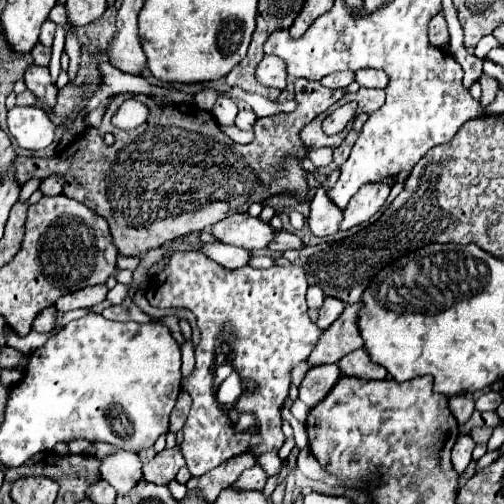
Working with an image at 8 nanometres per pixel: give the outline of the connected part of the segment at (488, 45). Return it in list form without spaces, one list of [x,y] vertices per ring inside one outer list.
[[[489,34],[489,36],[485,36],[485,38],[475,46],[475,54],[477,54],[479,58],[485,58],[487,52],[489,52],[491,48],[495,48],[495,46],[501,46],[501,44],[499,44],[499,40],[497,40],[493,34]]]

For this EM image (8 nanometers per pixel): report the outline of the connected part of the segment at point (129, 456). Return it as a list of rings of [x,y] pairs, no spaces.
[[[119,450],[101,462],[101,478],[107,480],[119,494],[129,494],[143,478],[143,464],[137,454]]]

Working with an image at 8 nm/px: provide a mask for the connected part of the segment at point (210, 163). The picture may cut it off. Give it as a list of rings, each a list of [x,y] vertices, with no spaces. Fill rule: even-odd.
[[[305,78],[297,80],[297,82],[295,82],[295,100],[299,102],[297,110],[291,112],[291,114],[279,114],[279,116],[269,116],[269,118],[257,118],[257,122],[255,122],[255,126],[253,126],[255,140],[253,140],[251,144],[247,144],[247,146],[235,144],[231,138],[227,138],[225,134],[221,134],[219,124],[213,122],[213,114],[209,114],[209,112],[205,112],[205,110],[197,110],[193,104],[169,104],[169,106],[159,106],[159,104],[157,104],[151,96],[147,96],[147,94],[117,94],[117,96],[109,102],[109,110],[105,110],[105,118],[101,120],[101,126],[97,126],[97,128],[87,128],[87,130],[85,130],[83,134],[79,134],[73,142],[69,142],[57,156],[53,156],[53,158],[33,158],[33,156],[23,156],[23,164],[21,164],[21,166],[15,166],[15,168],[17,168],[17,180],[19,180],[21,184],[25,184],[25,182],[27,182],[29,178],[33,178],[33,176],[43,180],[43,178],[47,178],[47,176],[51,176],[51,174],[63,174],[63,176],[65,176],[63,194],[67,194],[69,198],[77,198],[77,192],[85,190],[85,196],[93,202],[95,212],[101,214],[103,218],[107,218],[109,228],[111,228],[113,242],[115,242],[115,246],[117,246],[117,250],[119,250],[121,256],[137,256],[137,254],[145,254],[147,250],[159,248],[159,246],[163,246],[165,242],[171,242],[171,240],[175,240],[175,238],[179,238],[179,236],[185,236],[185,234],[189,234],[189,232],[201,232],[201,230],[205,230],[207,226],[213,226],[215,222],[223,220],[225,214],[229,216],[229,214],[233,214],[233,212],[245,212],[245,210],[249,208],[249,204],[253,204],[253,202],[265,202],[265,200],[267,200],[269,196],[273,196],[273,194],[291,192],[291,194],[295,194],[297,198],[305,198],[307,182],[305,182],[305,170],[299,166],[299,160],[307,154],[307,150],[303,148],[303,144],[301,144],[301,140],[299,140],[299,132],[301,132],[301,128],[303,128],[305,124],[309,124],[315,116],[319,116],[319,114],[325,112],[329,106],[335,104],[335,100],[339,100],[343,94],[345,94],[343,90],[329,90],[329,88],[321,86],[321,82],[313,82],[313,80],[305,80]],[[125,98],[143,98],[143,102],[149,102],[151,116],[149,116],[149,120],[147,120],[145,124],[141,124],[137,130],[119,132],[119,130],[115,130],[115,128],[111,126],[111,116],[113,116],[113,112],[121,106],[121,102],[123,102]],[[109,130],[115,130],[115,138],[117,138],[117,140],[115,140],[113,146],[107,146],[105,140],[99,136],[99,134],[109,132]]]

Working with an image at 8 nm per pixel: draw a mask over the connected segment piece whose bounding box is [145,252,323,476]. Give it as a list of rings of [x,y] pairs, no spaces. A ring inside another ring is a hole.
[[[175,252],[169,260],[167,268],[155,276],[149,282],[149,288],[145,290],[147,300],[155,308],[171,308],[171,306],[183,306],[189,308],[197,316],[197,326],[201,328],[201,342],[195,348],[195,370],[189,380],[183,382],[183,390],[189,392],[193,398],[193,406],[189,412],[189,418],[183,426],[183,442],[181,452],[187,460],[187,468],[191,476],[201,476],[209,472],[211,468],[219,466],[223,460],[237,456],[241,452],[251,452],[257,456],[257,464],[263,466],[267,476],[273,476],[281,468],[279,448],[285,442],[285,436],[281,432],[281,406],[289,392],[289,370],[307,358],[317,344],[317,338],[321,338],[323,330],[309,318],[307,314],[307,302],[305,302],[305,272],[299,266],[273,266],[269,270],[255,270],[251,266],[243,266],[237,270],[223,268],[215,260],[207,258],[203,252]],[[219,364],[231,364],[235,372],[241,376],[241,382],[245,384],[243,394],[233,404],[235,412],[225,412],[223,406],[215,398],[215,368]],[[239,414],[251,414],[253,426],[241,428],[237,416]]]

